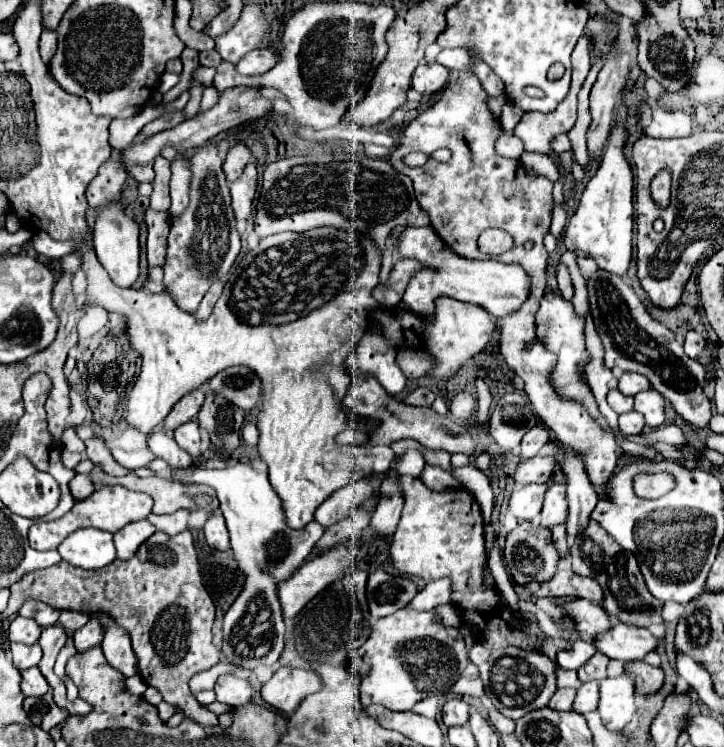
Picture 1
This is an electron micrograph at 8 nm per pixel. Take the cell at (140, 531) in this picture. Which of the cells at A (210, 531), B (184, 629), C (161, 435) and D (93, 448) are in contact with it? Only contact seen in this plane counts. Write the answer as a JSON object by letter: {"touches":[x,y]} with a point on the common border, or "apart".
{"A":"apart","B":{"touches":[137,549]},"C":"apart","D":"apart"}

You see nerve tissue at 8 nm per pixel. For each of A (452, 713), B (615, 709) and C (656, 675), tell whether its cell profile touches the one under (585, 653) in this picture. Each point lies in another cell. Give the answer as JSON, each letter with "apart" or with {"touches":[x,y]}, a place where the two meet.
{"A":"apart","B":"apart","C":"apart"}

